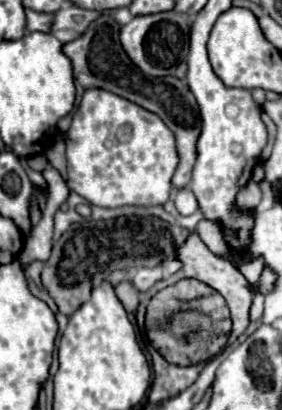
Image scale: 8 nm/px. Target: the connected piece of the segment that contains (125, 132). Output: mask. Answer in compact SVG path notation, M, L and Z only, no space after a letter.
M100 88L86 90L78 110L72 116L72 126L66 132L66 158L68 188L100 208L162 206L170 198L170 180L178 166L176 140L162 118L134 102L128 102L126 98Z

